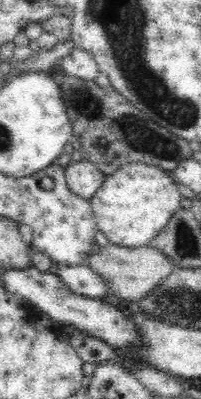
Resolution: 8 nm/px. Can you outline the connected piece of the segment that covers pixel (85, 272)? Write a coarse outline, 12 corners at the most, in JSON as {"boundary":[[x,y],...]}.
{"boundary":[[53,264],[71,291],[91,299],[109,295],[105,278],[87,264]]}

